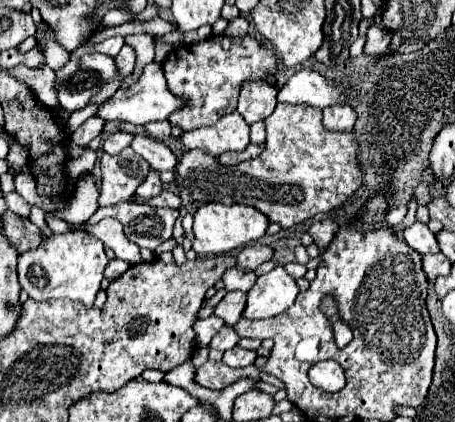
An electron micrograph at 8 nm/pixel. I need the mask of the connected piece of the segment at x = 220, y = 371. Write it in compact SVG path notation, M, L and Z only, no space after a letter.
M208 360L208 363L196 371L196 381L202 387L208 389L224 389L230 383L242 379L242 377L252 377L252 379L260 379L260 371L252 365L252 367L244 367L244 369L232 369L228 365L224 365L222 361Z

